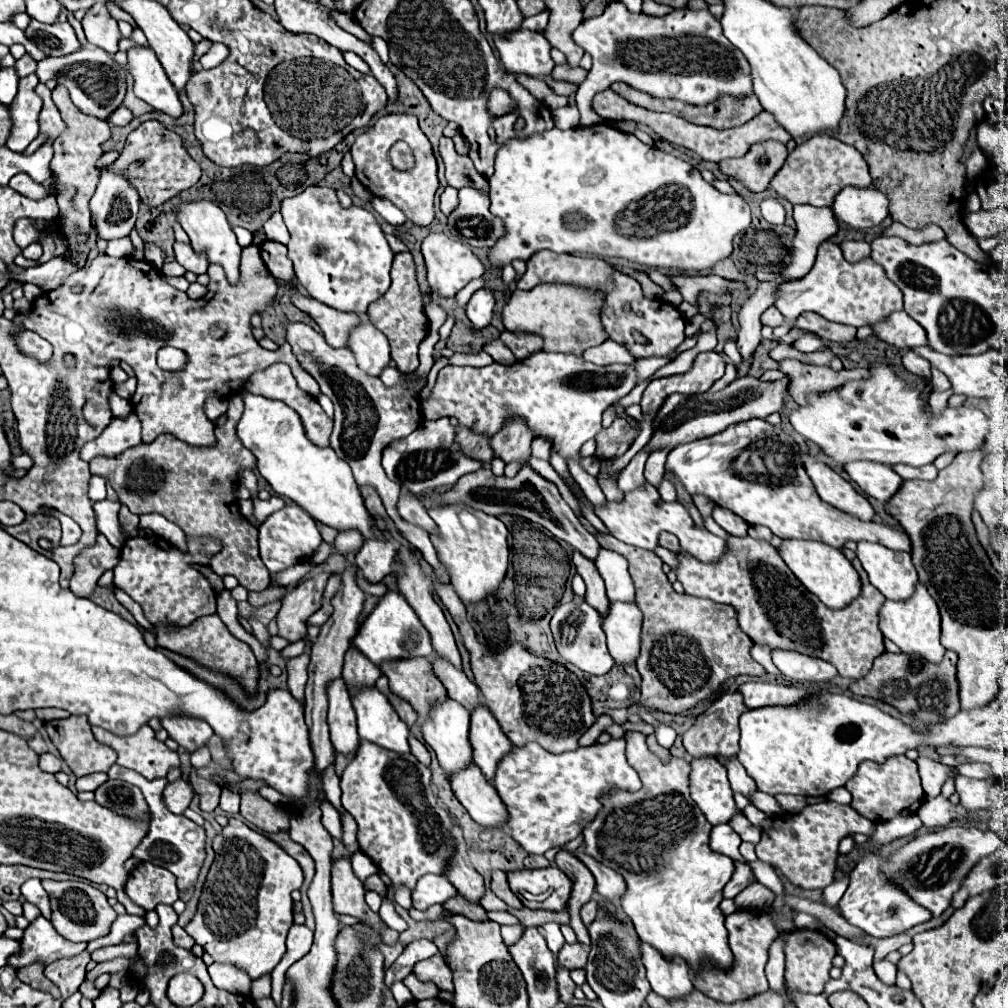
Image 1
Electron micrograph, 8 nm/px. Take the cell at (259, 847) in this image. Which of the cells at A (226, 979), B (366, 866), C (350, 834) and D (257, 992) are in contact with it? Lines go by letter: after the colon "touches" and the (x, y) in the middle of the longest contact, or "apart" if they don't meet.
A: touches (236, 967)
B: apart
C: apart
D: touches (261, 976)

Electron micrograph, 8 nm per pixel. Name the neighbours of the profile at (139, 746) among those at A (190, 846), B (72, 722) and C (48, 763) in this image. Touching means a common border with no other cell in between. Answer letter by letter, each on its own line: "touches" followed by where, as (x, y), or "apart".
A: touches (139, 773)
B: touches (104, 743)
C: apart

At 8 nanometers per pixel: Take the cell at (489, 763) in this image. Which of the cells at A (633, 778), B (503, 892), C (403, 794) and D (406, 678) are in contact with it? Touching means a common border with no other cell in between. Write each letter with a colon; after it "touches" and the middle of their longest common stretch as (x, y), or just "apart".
A: touches (500, 762)
B: apart
C: apart
D: apart

